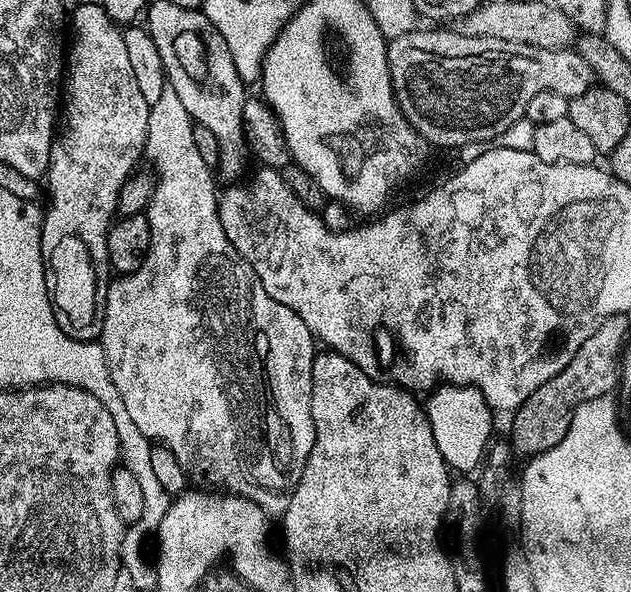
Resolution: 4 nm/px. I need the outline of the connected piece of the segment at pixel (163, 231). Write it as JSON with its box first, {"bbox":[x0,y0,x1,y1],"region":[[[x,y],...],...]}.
{"bbox":[99,86,315,518],"region":[[[166,86],[163,94],[159,94],[159,99],[149,105],[143,156],[146,161],[149,159],[153,163],[151,171],[156,176],[154,193],[151,194],[147,209],[151,226],[151,246],[139,270],[118,275],[110,283],[99,343],[105,351],[107,366],[111,370],[111,382],[115,382],[116,388],[119,389],[119,395],[127,405],[127,411],[131,413],[135,426],[143,430],[149,441],[169,447],[175,458],[179,460],[185,475],[194,481],[202,480],[205,483],[202,485],[212,486],[217,490],[228,490],[230,493],[247,498],[258,504],[265,511],[266,517],[281,518],[284,517],[285,507],[293,496],[293,488],[303,474],[303,466],[315,442],[315,426],[311,418],[311,370],[315,355],[315,347],[313,348],[315,337],[311,334],[311,330],[307,330],[303,318],[295,314],[295,310],[287,310],[287,306],[275,302],[275,298],[271,298],[271,294],[263,290],[263,282],[259,282],[259,278],[251,270],[248,262],[241,257],[239,250],[231,246],[231,238],[227,238],[223,230],[223,222],[219,220],[218,181],[215,179],[214,169],[209,168],[207,162],[203,162],[199,149],[195,146],[194,123],[191,114],[187,114],[183,101],[179,98],[179,94],[175,94],[173,88]]]}

